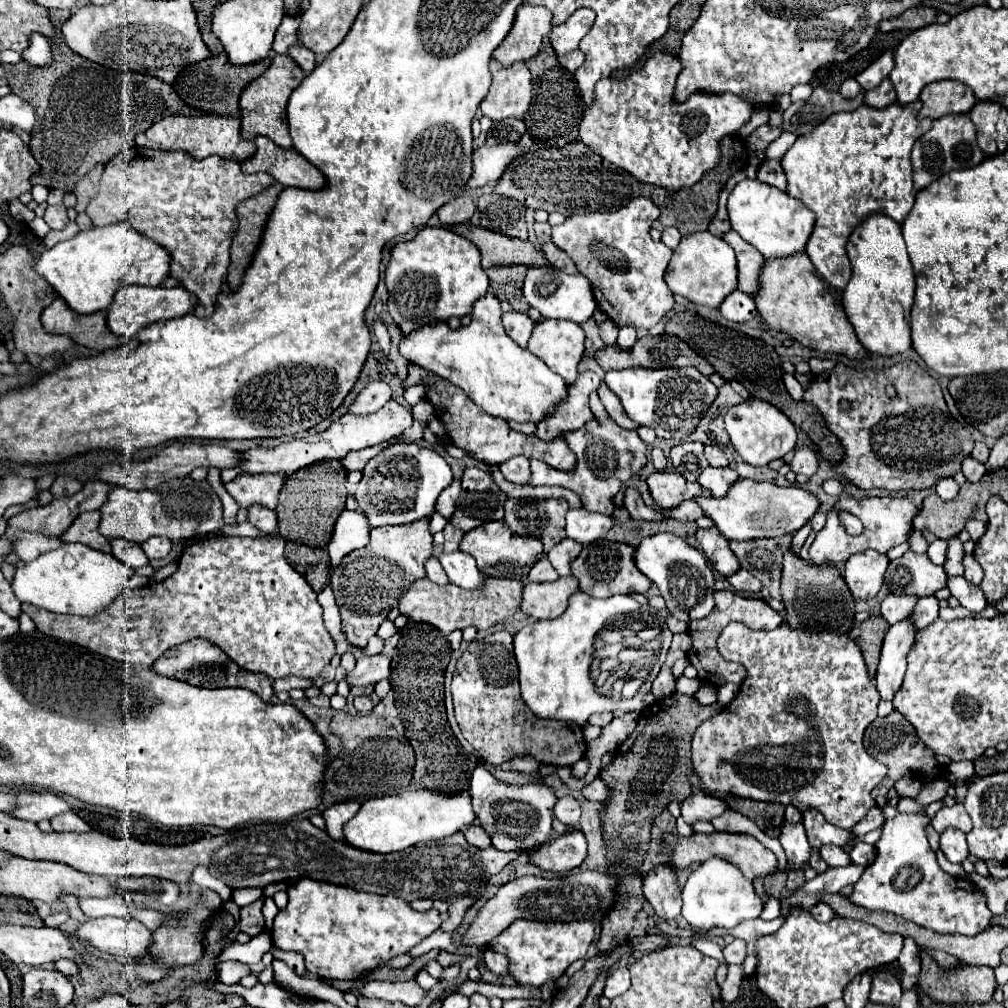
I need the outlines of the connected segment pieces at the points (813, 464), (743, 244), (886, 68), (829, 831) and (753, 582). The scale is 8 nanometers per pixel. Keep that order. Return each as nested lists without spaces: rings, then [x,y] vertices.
[[[799,445],[795,449],[795,457],[791,461],[791,469],[795,473],[803,473],[807,477],[811,477],[817,469],[819,469],[819,457],[817,457],[817,451],[813,447],[807,447],[807,445]]]
[[[733,229],[727,231],[723,235],[723,239],[735,249],[737,253],[737,265],[739,265],[739,289],[743,289],[745,293],[749,293],[751,297],[755,297],[757,293],[757,273],[759,267],[763,265],[763,255],[749,245],[747,241],[743,241],[739,237],[739,233],[735,233]]]
[[[887,51],[887,53],[883,53],[877,61],[873,61],[865,71],[861,71],[861,73],[855,77],[855,81],[857,81],[865,91],[867,91],[867,89],[873,89],[873,87],[877,87],[877,85],[891,73],[893,67],[895,67],[893,53]]]
[[[805,811],[803,813],[803,825],[807,829],[807,839],[809,839],[809,845],[811,845],[809,865],[813,869],[817,869],[819,873],[827,871],[827,865],[823,863],[823,859],[819,855],[819,847],[823,847],[827,843],[843,847],[851,844],[856,837],[850,830],[841,829],[841,827],[827,823],[825,817],[819,815],[819,811]]]
[[[739,569],[737,573],[727,577],[727,583],[735,589],[735,591],[743,591],[743,593],[759,593],[761,591],[761,583],[759,579],[755,579],[749,571]]]

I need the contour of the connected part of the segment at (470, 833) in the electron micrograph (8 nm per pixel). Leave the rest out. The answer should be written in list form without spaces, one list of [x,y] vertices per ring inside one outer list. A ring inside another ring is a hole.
[[[471,825],[467,831],[465,831],[465,839],[469,845],[473,847],[479,847],[479,849],[487,849],[491,845],[489,841],[489,835],[483,831],[483,827],[479,825]]]

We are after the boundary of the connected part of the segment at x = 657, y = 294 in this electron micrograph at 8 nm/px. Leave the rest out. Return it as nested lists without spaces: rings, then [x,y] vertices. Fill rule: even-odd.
[[[637,197],[629,207],[611,213],[573,215],[563,225],[553,227],[553,243],[561,247],[583,273],[595,291],[597,307],[607,313],[619,327],[633,323],[635,327],[653,327],[673,309],[673,293],[663,275],[673,251],[663,243],[655,243],[649,235],[659,209],[651,199]]]

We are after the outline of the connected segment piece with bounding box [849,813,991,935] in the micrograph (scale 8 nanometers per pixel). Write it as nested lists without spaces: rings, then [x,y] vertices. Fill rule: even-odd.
[[[899,813],[897,817],[887,819],[881,837],[875,843],[877,857],[853,885],[849,899],[859,907],[871,911],[889,911],[937,933],[977,935],[987,929],[991,921],[985,895],[971,881],[955,879],[939,867],[935,853],[925,837],[927,823],[927,815]],[[901,869],[909,871],[909,875],[899,877]]]

